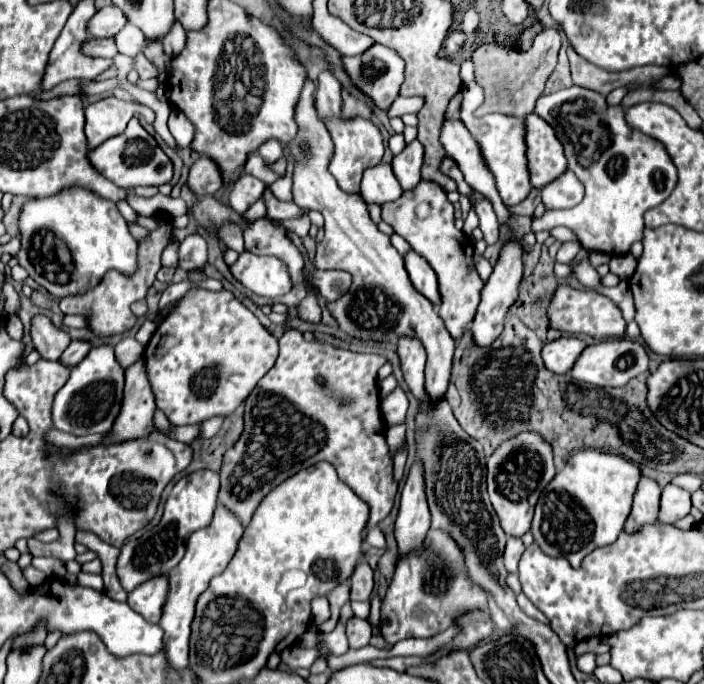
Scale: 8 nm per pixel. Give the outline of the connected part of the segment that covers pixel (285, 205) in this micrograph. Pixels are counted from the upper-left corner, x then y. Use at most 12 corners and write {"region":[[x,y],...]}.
{"region":[[266,188],[267,216],[275,220],[299,218],[304,210],[279,200]]}

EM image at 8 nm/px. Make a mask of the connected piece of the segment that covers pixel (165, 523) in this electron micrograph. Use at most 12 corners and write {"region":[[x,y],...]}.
{"region":[[220,475],[174,485],[162,521],[122,547],[124,591],[168,575],[212,523]]}

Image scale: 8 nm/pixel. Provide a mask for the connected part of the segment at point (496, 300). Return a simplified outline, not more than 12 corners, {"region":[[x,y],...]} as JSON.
{"region":[[518,241],[504,245],[484,285],[472,333],[492,343],[522,279]]}

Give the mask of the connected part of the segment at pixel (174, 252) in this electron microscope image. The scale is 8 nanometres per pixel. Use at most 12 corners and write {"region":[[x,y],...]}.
{"region":[[175,240],[164,249],[161,264],[178,268],[180,242]]}

